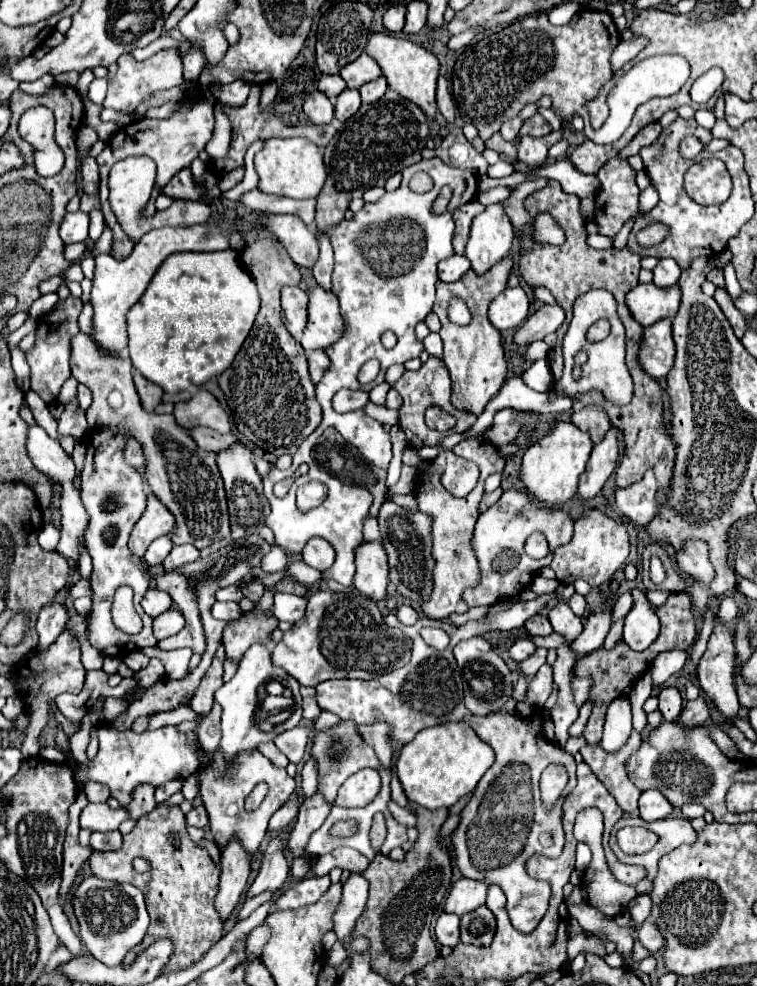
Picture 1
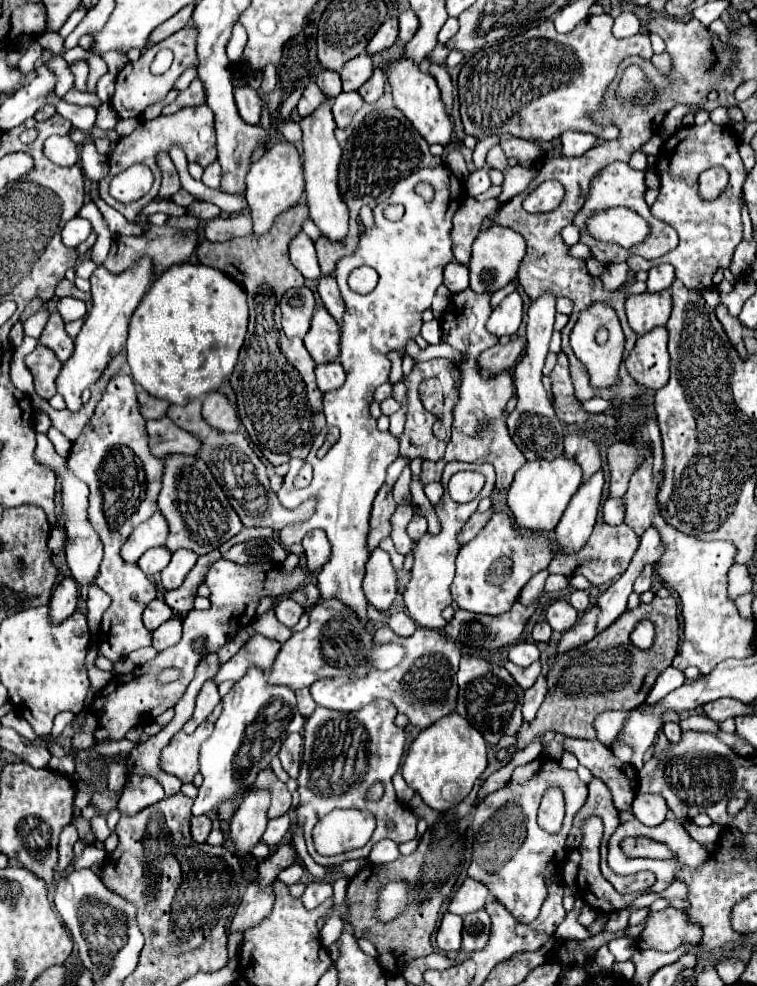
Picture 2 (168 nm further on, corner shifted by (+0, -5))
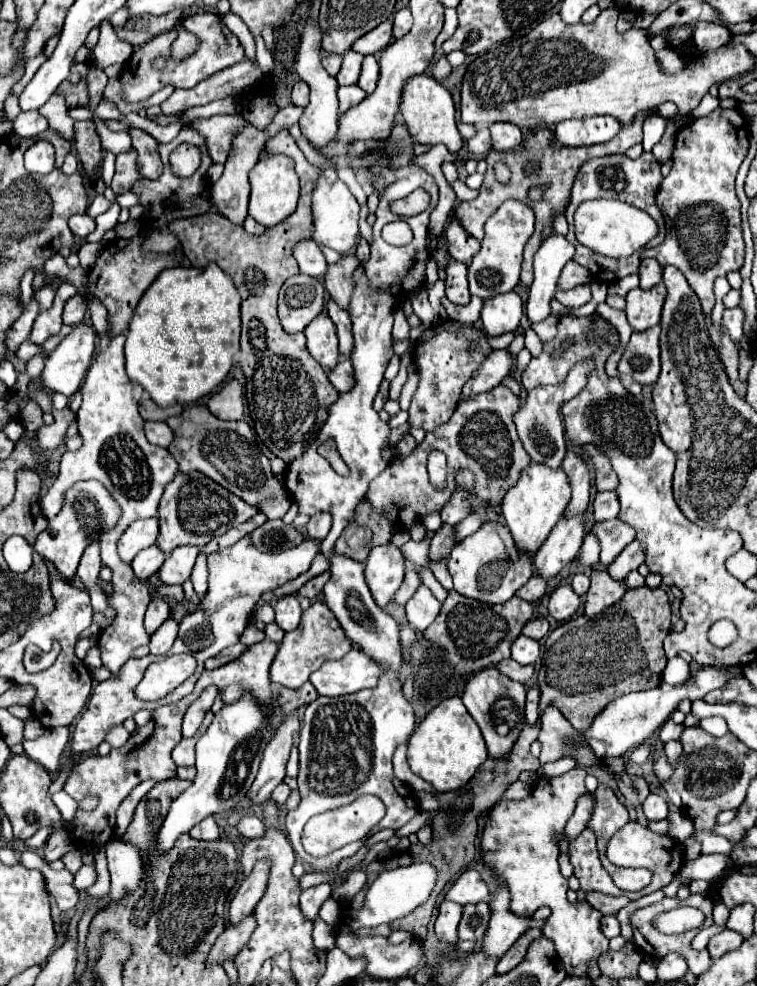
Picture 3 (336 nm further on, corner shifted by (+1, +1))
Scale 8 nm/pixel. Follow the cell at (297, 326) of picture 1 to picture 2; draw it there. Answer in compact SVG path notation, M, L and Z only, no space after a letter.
M308 287L286 291L286 295L280 301L282 329L286 337L304 337L308 333L314 307L316 299Z

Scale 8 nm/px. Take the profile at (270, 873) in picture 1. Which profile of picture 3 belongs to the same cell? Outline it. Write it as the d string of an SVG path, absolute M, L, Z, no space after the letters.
M255 917L243 919L239 925L229 925L225 933L215 941L213 949L207 955L207 963L223 963L229 959L235 959L237 953L247 945L253 929L255 929Z

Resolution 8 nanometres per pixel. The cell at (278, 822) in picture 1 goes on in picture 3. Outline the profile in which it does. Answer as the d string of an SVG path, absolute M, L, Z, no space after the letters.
M245 815L237 823L237 831L245 839L255 839L255 837L261 837L265 833L265 825L257 815Z

